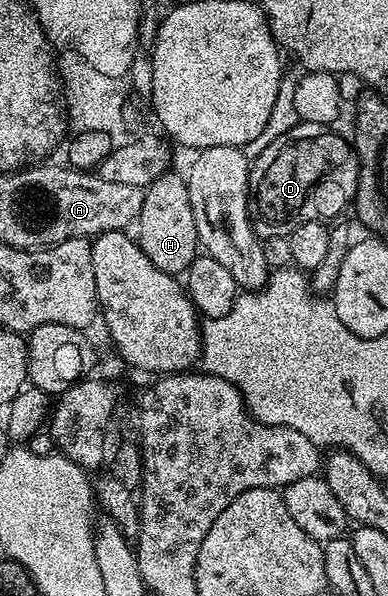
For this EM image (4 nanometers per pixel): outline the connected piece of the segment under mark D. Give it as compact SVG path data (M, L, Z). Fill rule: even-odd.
M301 122L289 130L289 134L281 134L270 146L261 150L258 158L250 161L249 182L247 187L247 203L251 209L251 225L255 233L263 240L274 236L290 236L301 222L334 221L343 211L348 211L354 201L359 177L359 159L355 156L352 141L335 133L334 127L325 124L309 124Z

